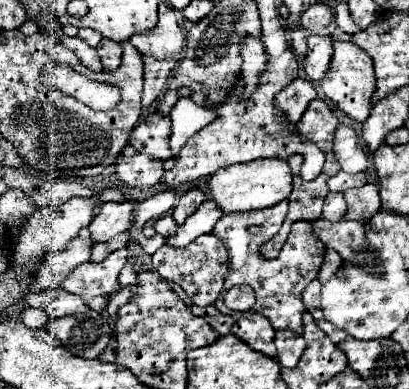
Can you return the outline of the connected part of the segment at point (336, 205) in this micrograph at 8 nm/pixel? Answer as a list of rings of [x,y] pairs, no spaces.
[[[329,193],[325,197],[325,205],[323,205],[323,213],[321,217],[329,219],[329,221],[339,221],[345,217],[345,197],[341,193]]]

